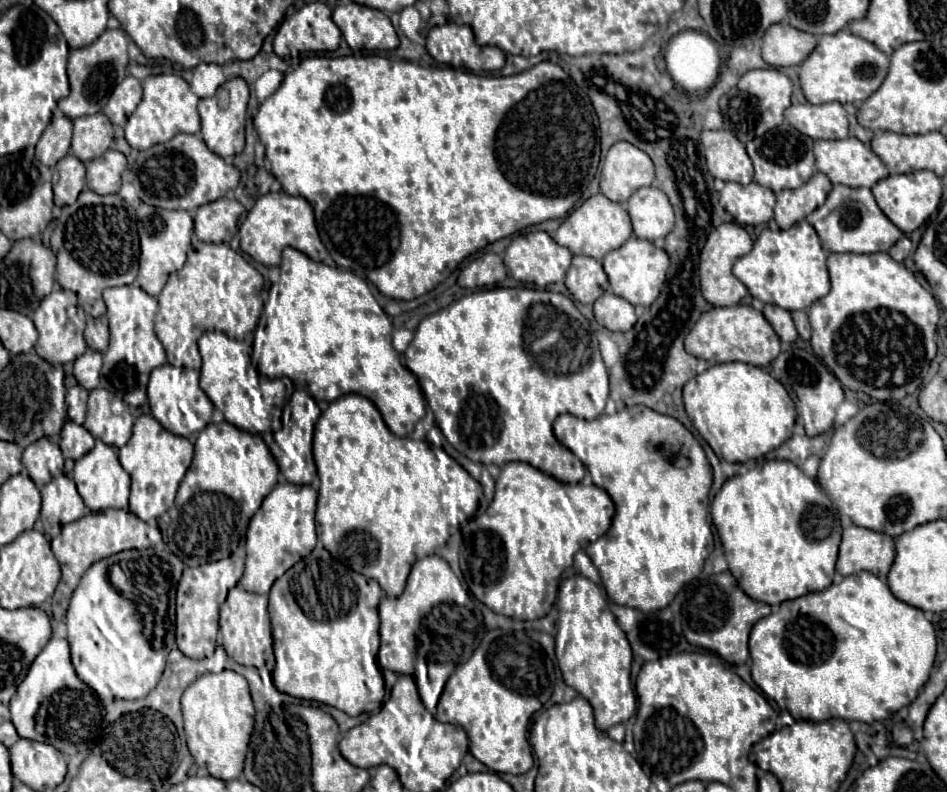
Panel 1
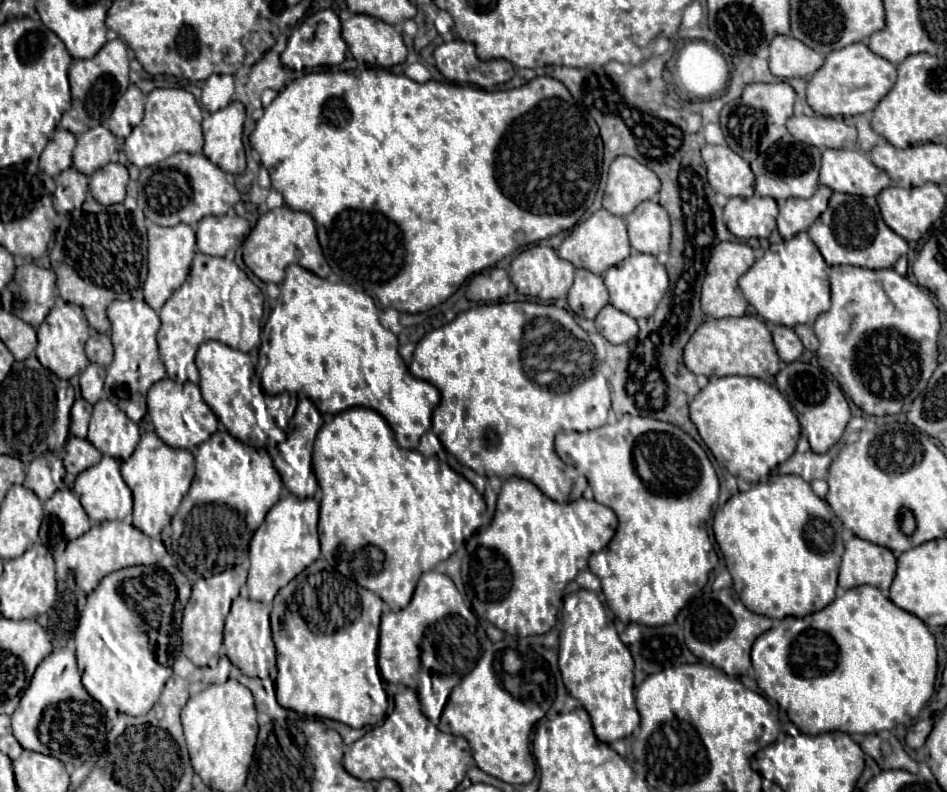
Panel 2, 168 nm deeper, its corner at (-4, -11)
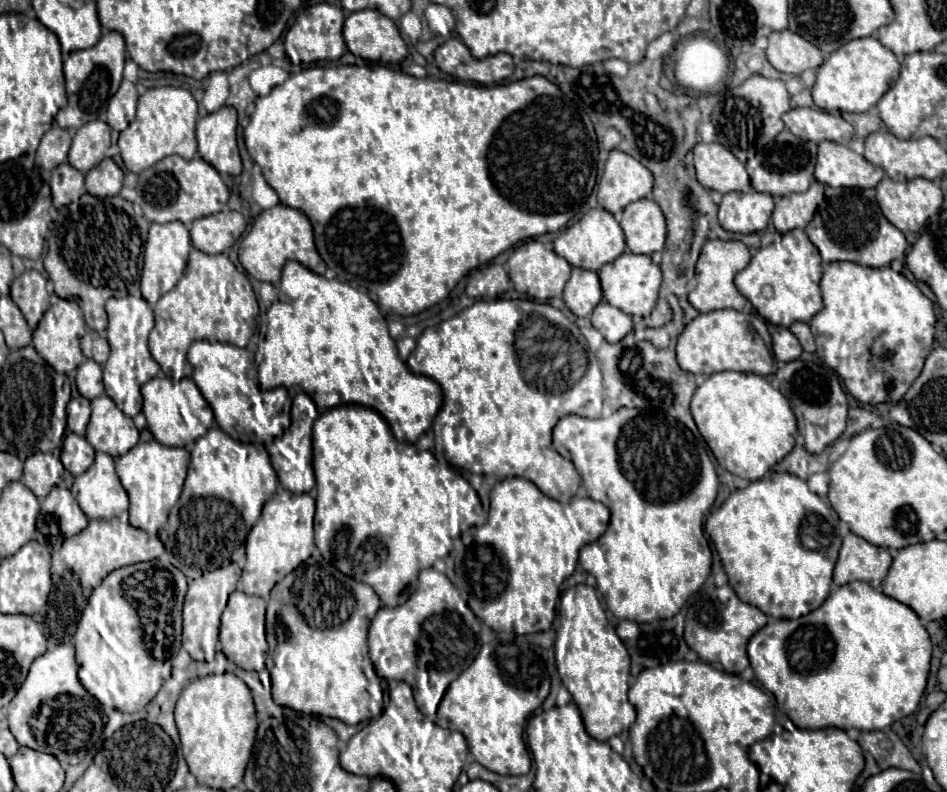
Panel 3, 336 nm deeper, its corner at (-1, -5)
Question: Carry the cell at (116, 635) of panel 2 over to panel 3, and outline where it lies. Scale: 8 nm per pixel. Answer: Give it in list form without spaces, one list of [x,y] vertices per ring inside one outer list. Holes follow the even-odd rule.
[[[134,565],[122,567],[108,574],[108,578],[104,578],[104,582],[90,594],[88,598],[88,606],[82,612],[82,618],[78,622],[76,628],[76,662],[80,666],[78,670],[78,678],[82,682],[82,686],[94,696],[98,698],[102,706],[102,710],[106,715],[107,722],[104,726],[103,735],[110,738],[117,730],[136,722],[142,713],[142,710],[160,690],[160,686],[166,682],[171,676],[171,661],[164,664],[162,661],[156,660],[150,650],[144,646],[143,630],[140,618],[138,618],[137,610],[128,600],[124,600],[122,594],[122,580],[124,576],[130,576],[134,573]]]

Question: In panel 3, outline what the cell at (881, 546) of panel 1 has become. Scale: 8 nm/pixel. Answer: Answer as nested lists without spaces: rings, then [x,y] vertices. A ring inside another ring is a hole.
[[[850,532],[839,550],[838,562],[834,568],[834,584],[842,586],[854,580],[864,580],[878,590],[888,574],[890,564],[892,556],[886,548],[874,546]]]

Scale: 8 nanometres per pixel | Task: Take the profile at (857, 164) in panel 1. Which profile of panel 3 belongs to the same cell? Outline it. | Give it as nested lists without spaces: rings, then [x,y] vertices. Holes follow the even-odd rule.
[[[824,140],[818,144],[814,176],[818,182],[834,188],[874,188],[884,178],[884,170],[872,166],[850,146]]]

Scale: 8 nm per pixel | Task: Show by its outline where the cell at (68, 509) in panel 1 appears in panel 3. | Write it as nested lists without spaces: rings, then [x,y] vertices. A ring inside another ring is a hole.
[[[54,486],[52,492],[40,500],[40,504],[42,504],[40,514],[44,518],[48,518],[48,516],[56,518],[60,534],[64,538],[70,538],[70,536],[78,534],[80,530],[84,530],[84,526],[88,526],[86,514],[80,510],[76,498],[72,496],[72,492],[68,488]]]

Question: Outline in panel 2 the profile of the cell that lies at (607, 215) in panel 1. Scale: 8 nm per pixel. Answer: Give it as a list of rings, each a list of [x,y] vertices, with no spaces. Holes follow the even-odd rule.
[[[603,208],[597,210],[585,222],[577,224],[571,230],[571,234],[559,246],[557,254],[563,260],[569,260],[575,268],[585,268],[585,270],[589,270],[593,274],[605,274],[605,270],[609,266],[615,266],[615,264],[623,262],[631,254],[631,246],[629,246],[627,228],[625,228],[623,218],[611,214],[611,212],[603,210]]]

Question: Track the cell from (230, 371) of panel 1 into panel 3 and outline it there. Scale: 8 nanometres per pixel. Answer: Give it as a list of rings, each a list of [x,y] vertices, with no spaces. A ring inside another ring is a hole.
[[[198,340],[188,350],[188,362],[194,368],[194,382],[214,410],[218,426],[240,442],[258,442],[279,437],[291,424],[292,399],[284,387],[264,391],[259,387],[252,352],[246,348]]]

